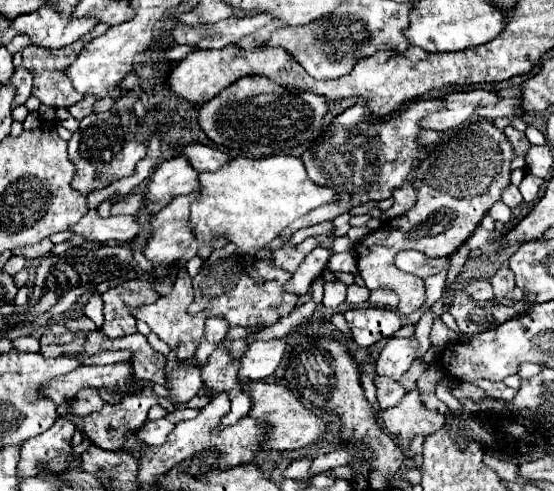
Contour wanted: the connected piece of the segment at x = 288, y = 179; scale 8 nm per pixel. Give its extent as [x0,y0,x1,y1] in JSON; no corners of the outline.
[190,155,338,259]

